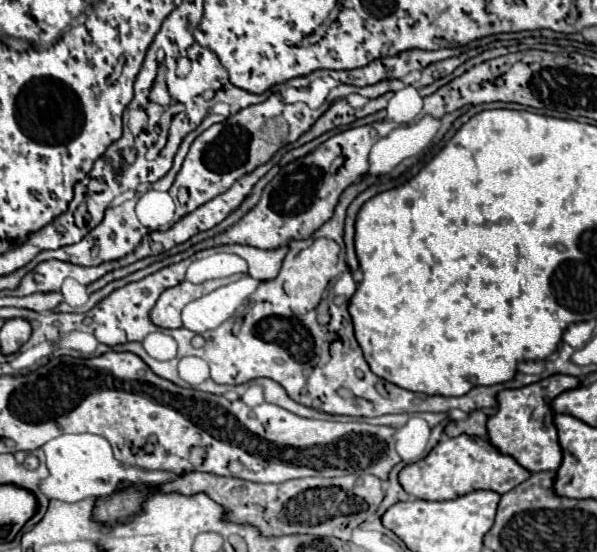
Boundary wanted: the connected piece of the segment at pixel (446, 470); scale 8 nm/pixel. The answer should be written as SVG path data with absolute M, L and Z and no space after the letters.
M461 435L439 441L425 459L407 465L399 473L399 483L411 497L445 501L445 499L457 499L477 489L491 489L503 495L529 477L531 473L525 467L521 467L511 455L503 455L497 447L491 445L489 439Z

